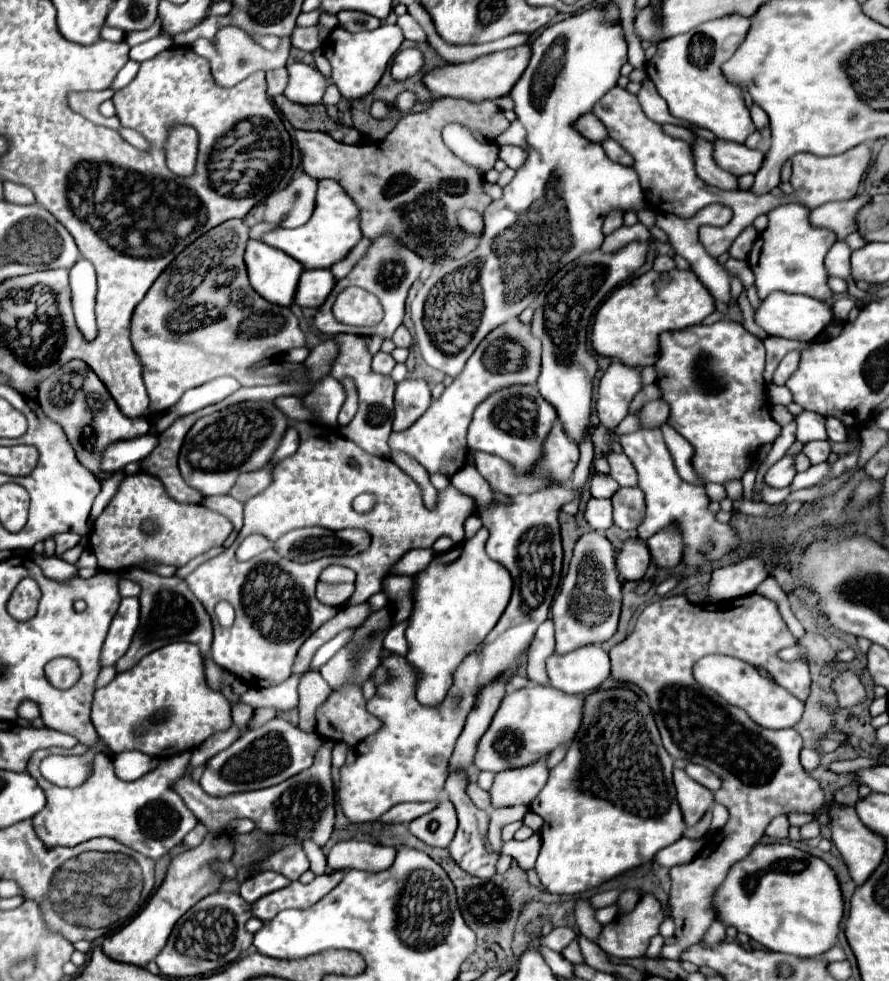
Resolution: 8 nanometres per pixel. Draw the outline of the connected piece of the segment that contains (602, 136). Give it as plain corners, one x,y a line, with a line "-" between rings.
584,114
580,120
576,120
576,130
590,142
604,142
608,138
606,126
594,114

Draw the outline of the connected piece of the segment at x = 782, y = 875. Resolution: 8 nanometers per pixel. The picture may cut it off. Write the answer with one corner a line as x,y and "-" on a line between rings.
758,844
740,864
732,866
728,880
716,892
716,916
726,926
736,926
738,932
748,934
768,950
796,956
810,958
828,952
838,938
842,914
844,900
834,870
822,858
810,856
790,844

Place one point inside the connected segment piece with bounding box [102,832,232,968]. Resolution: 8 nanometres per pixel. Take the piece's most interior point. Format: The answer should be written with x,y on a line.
190,878

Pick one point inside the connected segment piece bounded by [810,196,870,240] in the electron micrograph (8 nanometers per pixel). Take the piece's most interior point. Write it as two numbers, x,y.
839,216

